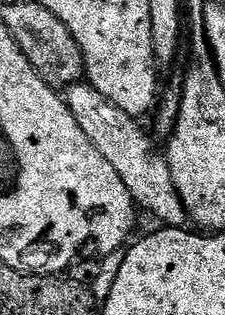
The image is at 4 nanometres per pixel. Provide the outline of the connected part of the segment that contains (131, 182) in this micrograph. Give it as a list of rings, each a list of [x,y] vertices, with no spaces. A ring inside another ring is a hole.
[[[79,83],[65,90],[66,106],[72,111],[76,123],[80,123],[80,131],[88,135],[92,147],[112,163],[112,168],[120,179],[124,179],[124,187],[132,195],[135,206],[142,209],[166,227],[182,227],[187,224],[186,208],[176,191],[176,183],[172,179],[170,164],[161,152],[154,150],[150,137],[141,129],[139,122],[129,117],[120,107],[116,107],[104,95],[100,95],[89,83]]]

